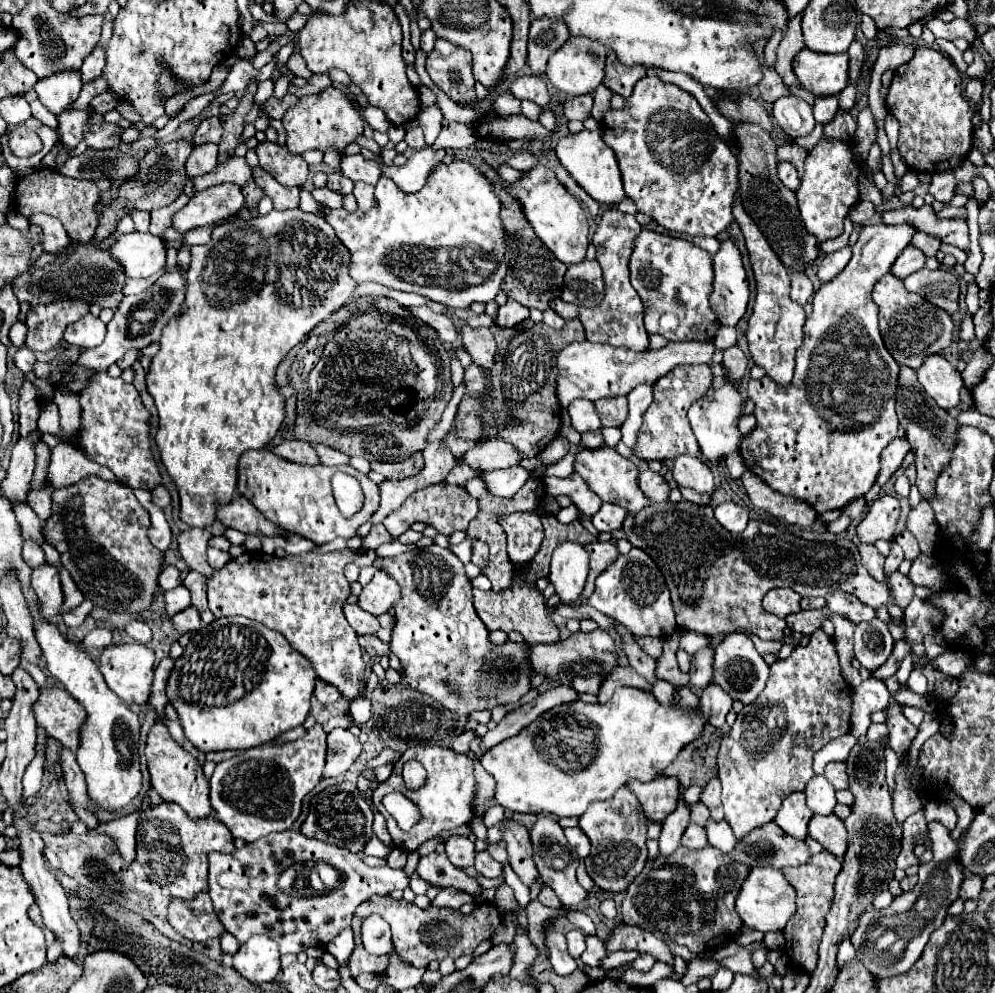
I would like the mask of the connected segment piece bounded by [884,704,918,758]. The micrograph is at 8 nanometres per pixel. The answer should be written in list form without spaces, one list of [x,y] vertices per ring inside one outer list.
[[[888,704],[884,708],[886,712],[886,726],[888,726],[888,732],[890,732],[890,746],[896,750],[896,754],[900,758],[906,756],[906,750],[912,742],[912,738],[916,736],[916,726],[910,724],[906,720],[906,716],[902,714],[902,706],[900,704]]]

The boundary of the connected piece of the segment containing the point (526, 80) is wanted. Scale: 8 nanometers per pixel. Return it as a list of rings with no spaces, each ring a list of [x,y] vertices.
[[[520,76],[520,78],[516,78],[516,82],[510,86],[510,92],[518,100],[532,100],[542,108],[550,102],[546,84],[538,76]]]

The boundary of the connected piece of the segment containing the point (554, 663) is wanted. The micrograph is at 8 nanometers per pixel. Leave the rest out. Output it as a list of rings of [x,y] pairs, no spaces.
[[[600,628],[590,634],[576,632],[568,640],[562,640],[560,644],[530,646],[530,660],[532,660],[534,674],[544,674],[546,678],[558,684],[568,684],[570,688],[578,692],[590,692],[590,694],[596,694],[602,680],[610,674],[612,668],[618,666],[616,652],[614,652],[614,640]]]

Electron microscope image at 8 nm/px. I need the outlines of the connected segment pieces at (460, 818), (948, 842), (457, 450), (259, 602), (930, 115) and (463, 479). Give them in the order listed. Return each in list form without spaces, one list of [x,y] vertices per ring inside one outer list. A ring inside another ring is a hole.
[[[414,746],[414,748],[408,748],[396,762],[394,762],[394,770],[390,774],[390,778],[386,782],[382,782],[376,790],[374,790],[374,804],[376,808],[384,814],[386,818],[386,824],[388,824],[388,832],[394,840],[394,846],[396,848],[402,848],[406,852],[412,852],[412,850],[418,850],[420,844],[424,844],[426,840],[438,836],[442,830],[452,830],[456,826],[464,826],[468,824],[472,818],[474,818],[474,810],[472,810],[472,800],[474,800],[474,794],[476,794],[476,780],[474,780],[474,762],[472,758],[464,756],[464,754],[458,754],[450,748],[440,748],[440,746]],[[408,760],[418,760],[426,772],[428,772],[428,782],[426,786],[422,786],[418,792],[410,792],[406,786],[404,786],[404,780],[402,780],[402,766],[404,762]],[[388,792],[400,792],[404,794],[410,802],[414,802],[420,810],[420,820],[418,820],[418,826],[412,826],[412,830],[404,832],[398,828],[396,820],[386,812],[384,804],[382,804],[382,798],[388,794]]]
[[[928,822],[928,836],[932,842],[934,860],[928,864],[920,864],[918,870],[918,886],[910,892],[904,892],[894,898],[894,902],[884,910],[868,910],[860,916],[858,928],[852,934],[852,944],[856,948],[862,946],[864,940],[864,966],[874,976],[896,976],[904,974],[912,968],[912,964],[920,958],[930,934],[940,928],[948,914],[948,906],[958,898],[962,884],[962,866],[956,862],[956,846],[951,832],[940,822]],[[924,888],[924,892],[922,892]],[[864,930],[864,934],[862,934]]]
[[[452,428],[444,444],[450,448],[450,452],[456,456],[456,460],[462,460],[464,452],[466,452],[468,448],[472,448],[476,442],[474,442],[474,440],[460,440],[460,438],[456,438],[456,436],[454,436],[454,428]]]
[[[348,548],[328,554],[308,552],[286,558],[264,552],[244,552],[208,578],[208,608],[214,618],[240,614],[278,630],[294,650],[310,660],[320,680],[332,684],[342,700],[352,702],[358,696],[364,696],[366,664],[362,662],[358,636],[342,612],[342,604],[350,596],[344,566],[350,562],[371,566],[374,558],[374,552],[358,554]]]
[[[916,48],[914,58],[896,68],[888,88],[886,108],[900,122],[898,150],[914,172],[938,174],[954,170],[972,148],[974,110],[962,96],[960,72],[940,50]]]
[[[458,462],[452,470],[450,470],[450,474],[446,476],[446,482],[450,482],[450,484],[454,484],[457,486],[464,486],[468,480],[474,478],[474,476],[480,476],[482,472],[476,472],[476,470],[468,470],[466,466],[464,466],[464,462]]]

